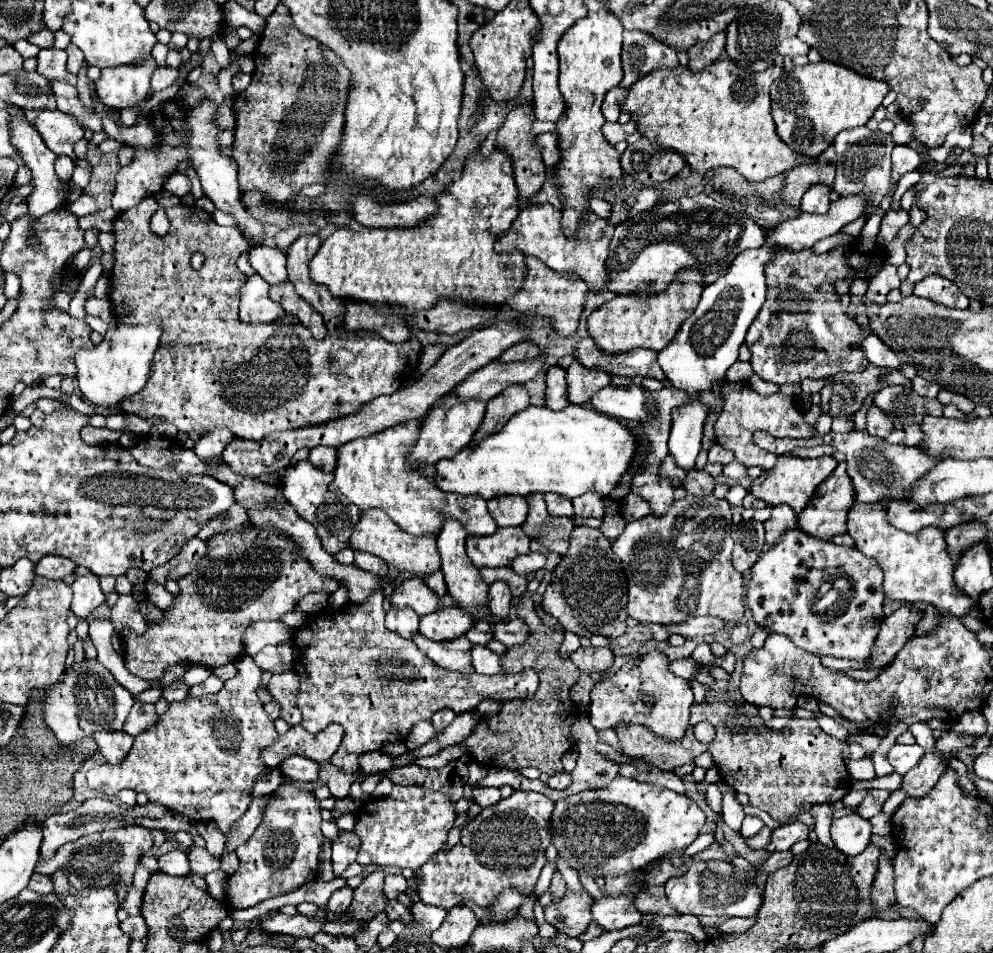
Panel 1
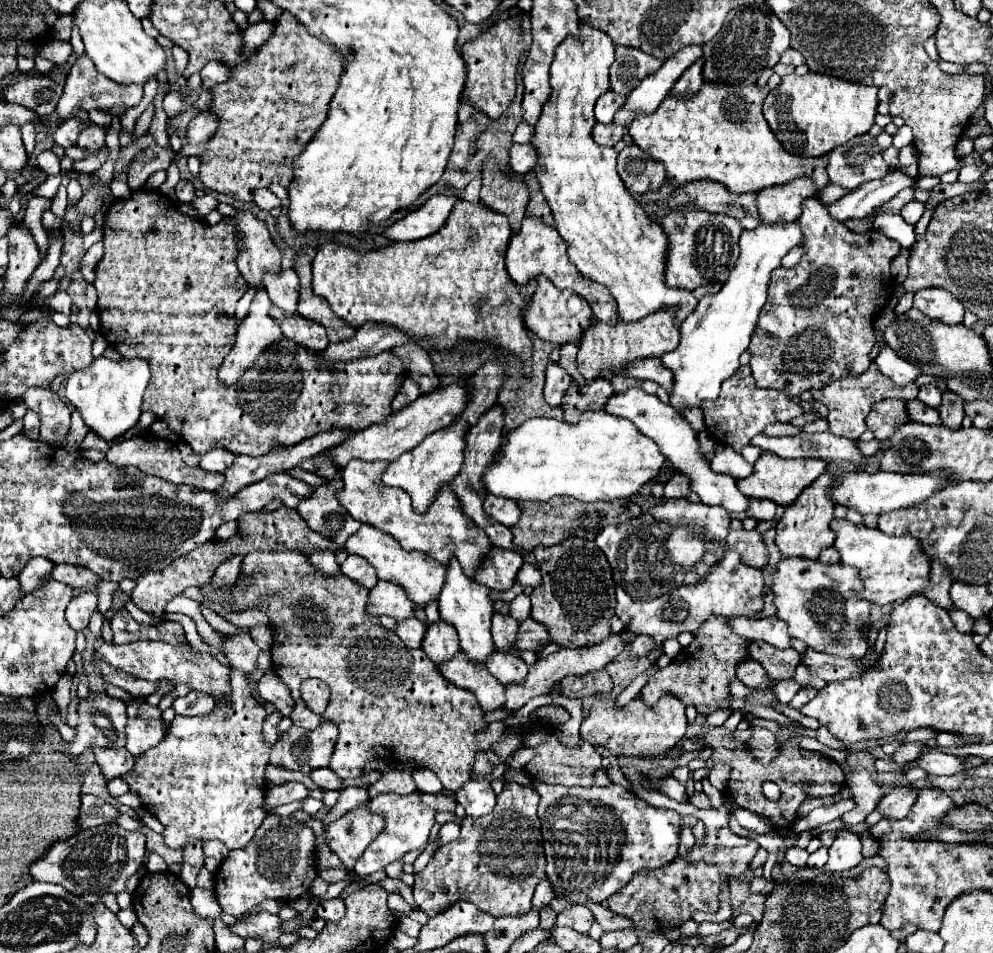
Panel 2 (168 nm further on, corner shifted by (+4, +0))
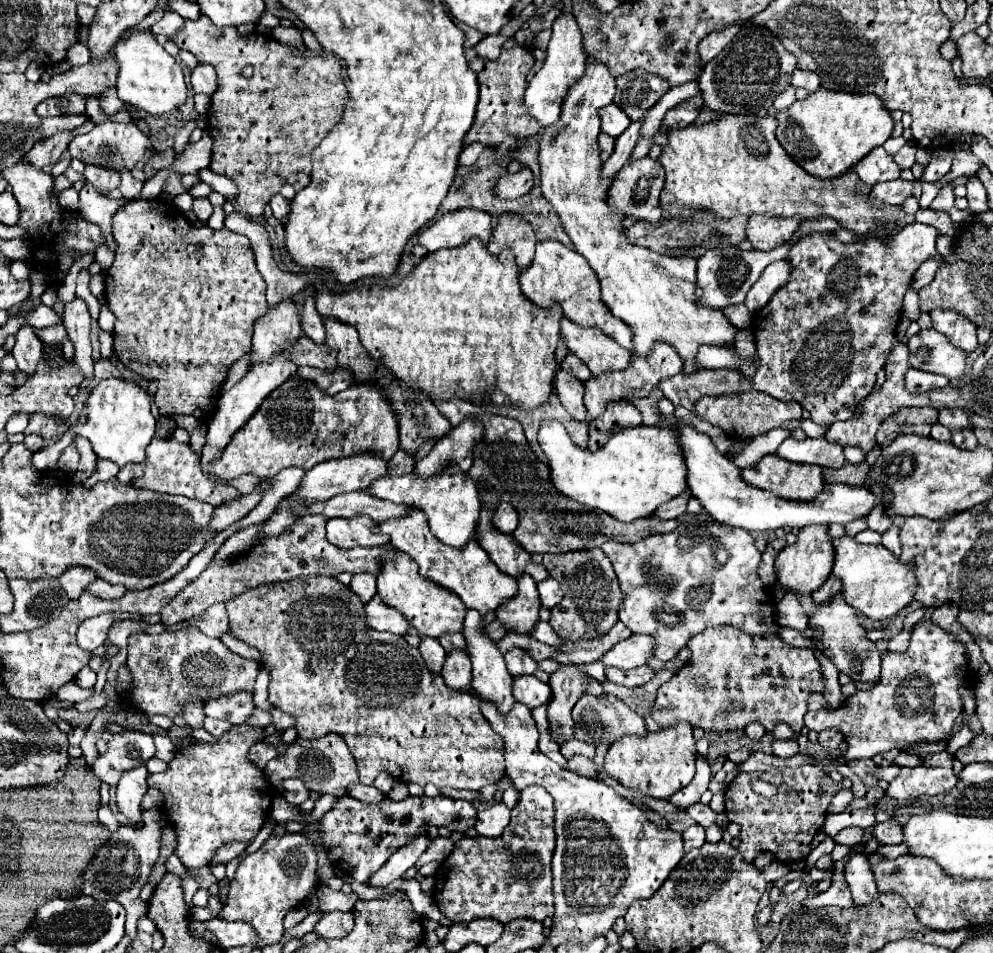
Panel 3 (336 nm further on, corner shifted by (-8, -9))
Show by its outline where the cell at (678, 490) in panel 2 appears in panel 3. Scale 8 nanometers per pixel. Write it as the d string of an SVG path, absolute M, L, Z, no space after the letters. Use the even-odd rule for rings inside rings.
M686 490L686 492L682 492L680 496L668 500L666 504L662 504L662 506L654 512L654 516L658 516L658 518L666 518L666 520L670 520L670 518L678 518L678 516L682 516L682 514L686 512L686 504L688 504L688 500L690 500L690 492Z

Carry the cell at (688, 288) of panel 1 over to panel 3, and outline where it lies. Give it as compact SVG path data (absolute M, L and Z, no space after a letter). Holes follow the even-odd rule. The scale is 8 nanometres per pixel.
M656 342L648 356L636 356L634 354L628 368L618 370L618 372L604 372L600 376L592 376L586 382L586 394L584 394L584 404L586 404L586 410L588 410L588 422L604 412L606 402L630 400L630 398L636 398L636 396L640 396L640 398L648 396L650 390L654 386L658 386L660 380L680 374L682 368L684 368L684 360L674 352L674 348L668 346L668 342Z

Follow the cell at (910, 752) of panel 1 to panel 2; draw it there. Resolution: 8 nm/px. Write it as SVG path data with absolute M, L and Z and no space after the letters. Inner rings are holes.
M932 749L918 757L918 767L926 769L934 775L956 775L966 769L966 759Z

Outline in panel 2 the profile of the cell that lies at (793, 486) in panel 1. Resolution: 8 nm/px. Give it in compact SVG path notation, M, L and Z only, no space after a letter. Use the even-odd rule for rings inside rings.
M762 453L758 457L758 461L754 463L754 471L748 477L738 479L738 487L748 497L770 499L770 501L786 507L800 495L800 491L804 491L804 487L808 487L824 471L826 471L826 463L820 459L782 459L772 453Z

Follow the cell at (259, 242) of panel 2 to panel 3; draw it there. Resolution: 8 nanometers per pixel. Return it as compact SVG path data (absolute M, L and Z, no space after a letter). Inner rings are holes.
M284 298L276 306L268 306L268 312L254 322L250 362L268 360L274 352L288 348L300 334L298 306L292 298Z

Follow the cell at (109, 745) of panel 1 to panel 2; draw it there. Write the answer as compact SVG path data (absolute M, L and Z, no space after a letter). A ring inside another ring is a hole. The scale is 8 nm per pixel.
M126 747L122 749L94 749L96 763L102 769L102 775L106 781L112 781L116 777L126 775L134 767L134 755Z

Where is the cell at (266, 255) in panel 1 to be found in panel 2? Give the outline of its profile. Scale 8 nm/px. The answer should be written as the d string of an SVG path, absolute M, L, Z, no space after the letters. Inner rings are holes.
M294 269L280 271L278 275L266 273L264 285L270 295L270 301L278 305L286 315L298 315L298 293L300 293L300 281Z

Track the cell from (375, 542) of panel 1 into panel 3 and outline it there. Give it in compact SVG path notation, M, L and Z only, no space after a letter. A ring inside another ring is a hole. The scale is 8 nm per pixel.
M386 548L380 556L380 572L376 576L376 582L378 582L378 594L382 596L382 600L398 608L418 630L420 636L438 638L440 634L446 634L446 632L460 632L466 606L454 592L442 588L430 578L424 578L418 572L416 562L408 554L396 548Z

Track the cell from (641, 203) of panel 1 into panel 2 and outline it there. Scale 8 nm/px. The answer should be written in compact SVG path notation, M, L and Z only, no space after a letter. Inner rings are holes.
M526 217L522 227L520 227L520 233L510 239L508 253L506 253L506 269L508 269L510 277L518 285L526 285L528 281L536 279L538 275L544 275L558 289L570 289L576 295L584 297L590 303L590 307L592 307L594 315L598 317L598 321L608 323L608 325L616 323L616 319L612 319L612 303L614 303L614 299L608 293L608 289L598 287L598 283L592 283L590 279L584 279L584 275L580 275L580 271L576 271L576 265L568 259L564 239L558 235L558 231L554 227L544 225L540 219Z

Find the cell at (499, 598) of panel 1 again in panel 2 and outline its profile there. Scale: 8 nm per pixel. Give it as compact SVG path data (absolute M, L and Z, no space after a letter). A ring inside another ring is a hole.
M494 613L494 617L492 617L492 637L494 637L496 651L500 651L500 653L512 651L512 643L516 641L518 625L520 623L516 619L512 619L510 615Z

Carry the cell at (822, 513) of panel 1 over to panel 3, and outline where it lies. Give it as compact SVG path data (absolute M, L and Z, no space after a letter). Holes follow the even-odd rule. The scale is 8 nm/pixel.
M812 524L800 528L798 540L786 546L776 558L778 582L782 584L782 588L794 590L798 594L812 594L814 590L818 590L830 576L832 566L834 566L834 548L832 548L832 538L828 536L828 526L824 524Z

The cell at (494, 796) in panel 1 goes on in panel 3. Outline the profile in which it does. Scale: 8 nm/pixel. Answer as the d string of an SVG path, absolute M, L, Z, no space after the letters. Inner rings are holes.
M498 802L498 804L492 804L490 808L484 808L478 812L478 818L476 818L476 832L480 836L500 836L502 830L508 826L510 822L510 810L508 806L504 806L504 802Z

